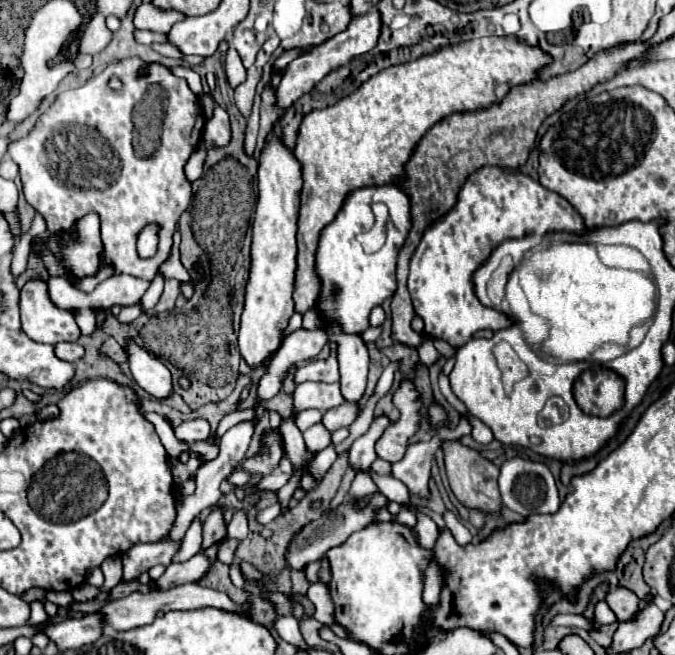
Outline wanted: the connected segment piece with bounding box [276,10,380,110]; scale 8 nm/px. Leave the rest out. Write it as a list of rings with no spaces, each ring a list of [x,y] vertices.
[[[372,10],[370,14],[362,14],[362,16],[356,16],[348,30],[336,34],[334,38],[330,38],[328,42],[320,44],[320,46],[314,46],[312,50],[304,52],[302,56],[298,56],[296,60],[292,60],[284,74],[282,74],[282,80],[276,88],[276,106],[278,108],[284,108],[288,110],[302,94],[306,94],[308,90],[312,90],[312,86],[316,86],[316,82],[320,82],[320,78],[324,78],[328,72],[348,64],[354,56],[360,56],[360,54],[366,54],[370,52],[376,42],[378,42],[378,36],[380,36],[380,14],[376,14],[376,10]]]

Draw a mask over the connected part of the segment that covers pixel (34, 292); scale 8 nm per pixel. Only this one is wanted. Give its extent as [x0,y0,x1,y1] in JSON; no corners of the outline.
[20,280,80,344]

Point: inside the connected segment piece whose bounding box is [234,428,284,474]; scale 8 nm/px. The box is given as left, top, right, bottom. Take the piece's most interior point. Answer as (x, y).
(268, 459)

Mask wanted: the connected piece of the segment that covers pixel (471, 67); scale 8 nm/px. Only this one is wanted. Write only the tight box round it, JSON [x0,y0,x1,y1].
[292,36,550,314]

